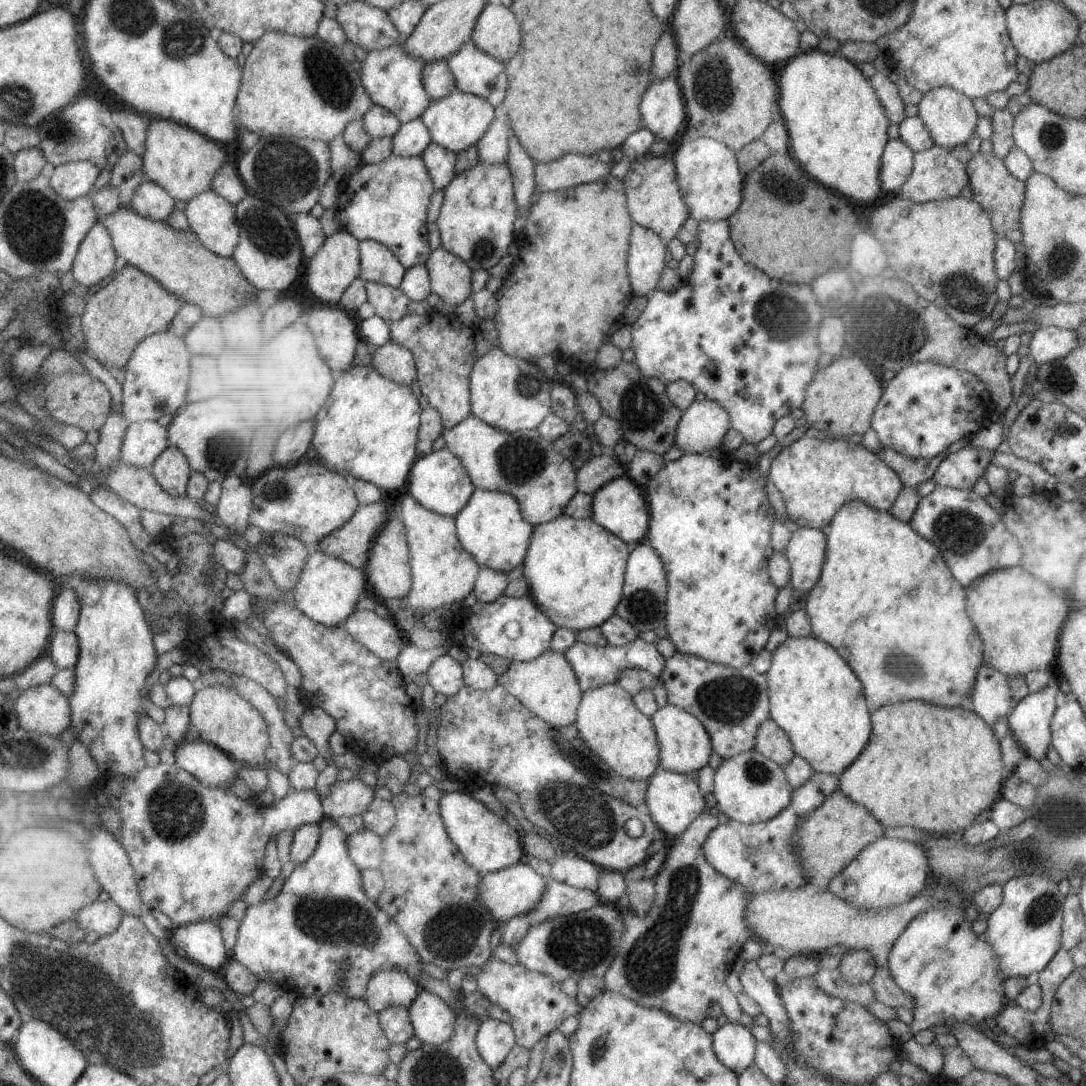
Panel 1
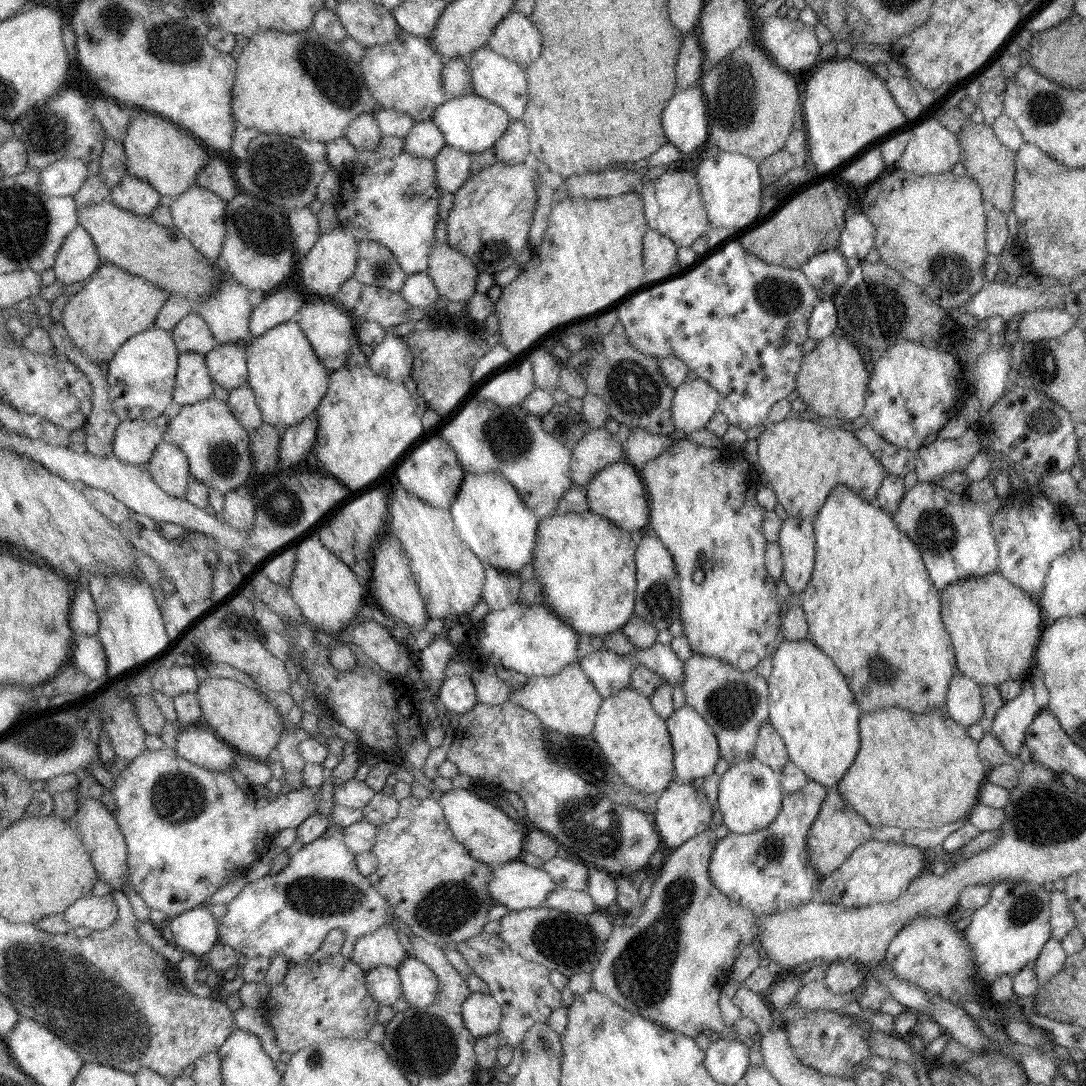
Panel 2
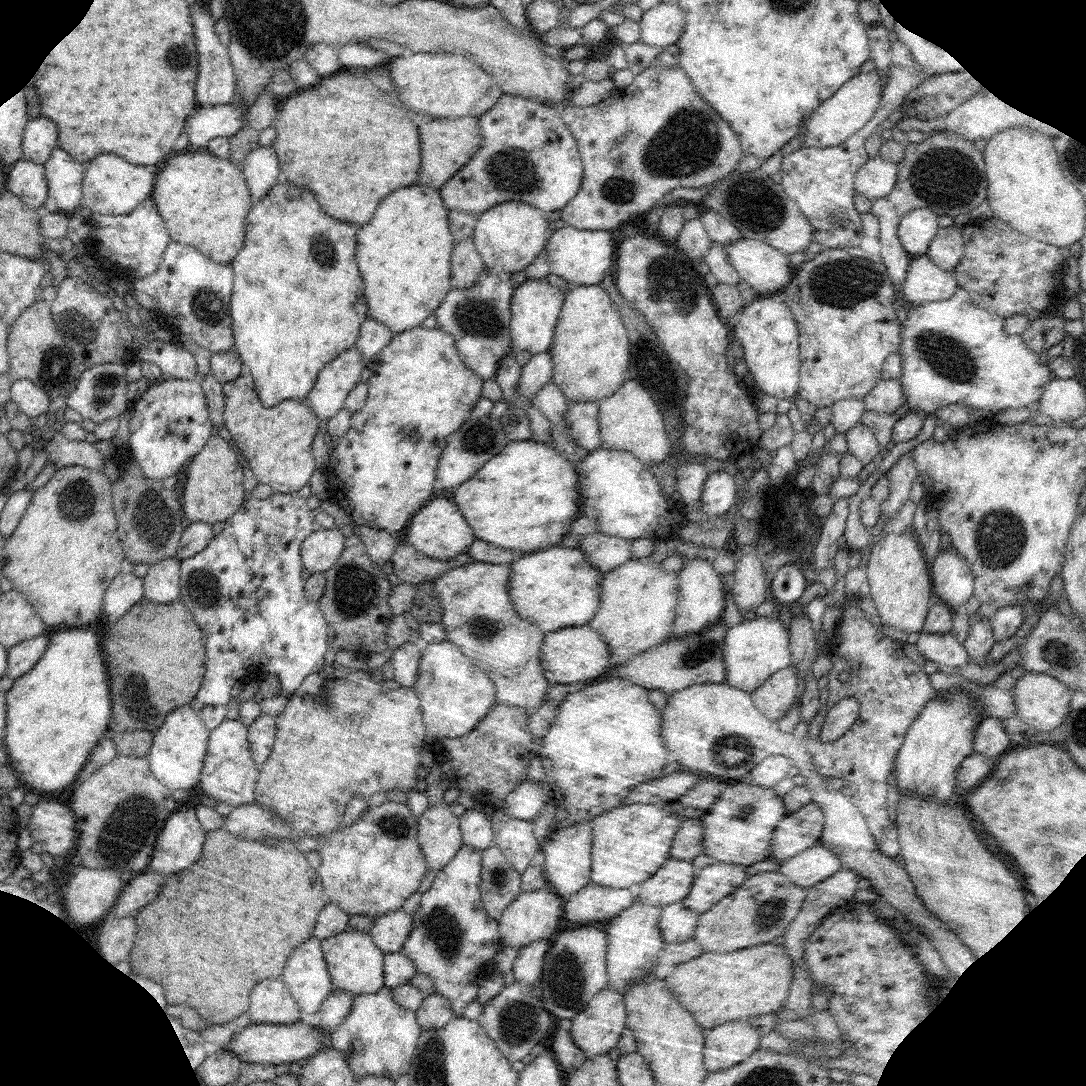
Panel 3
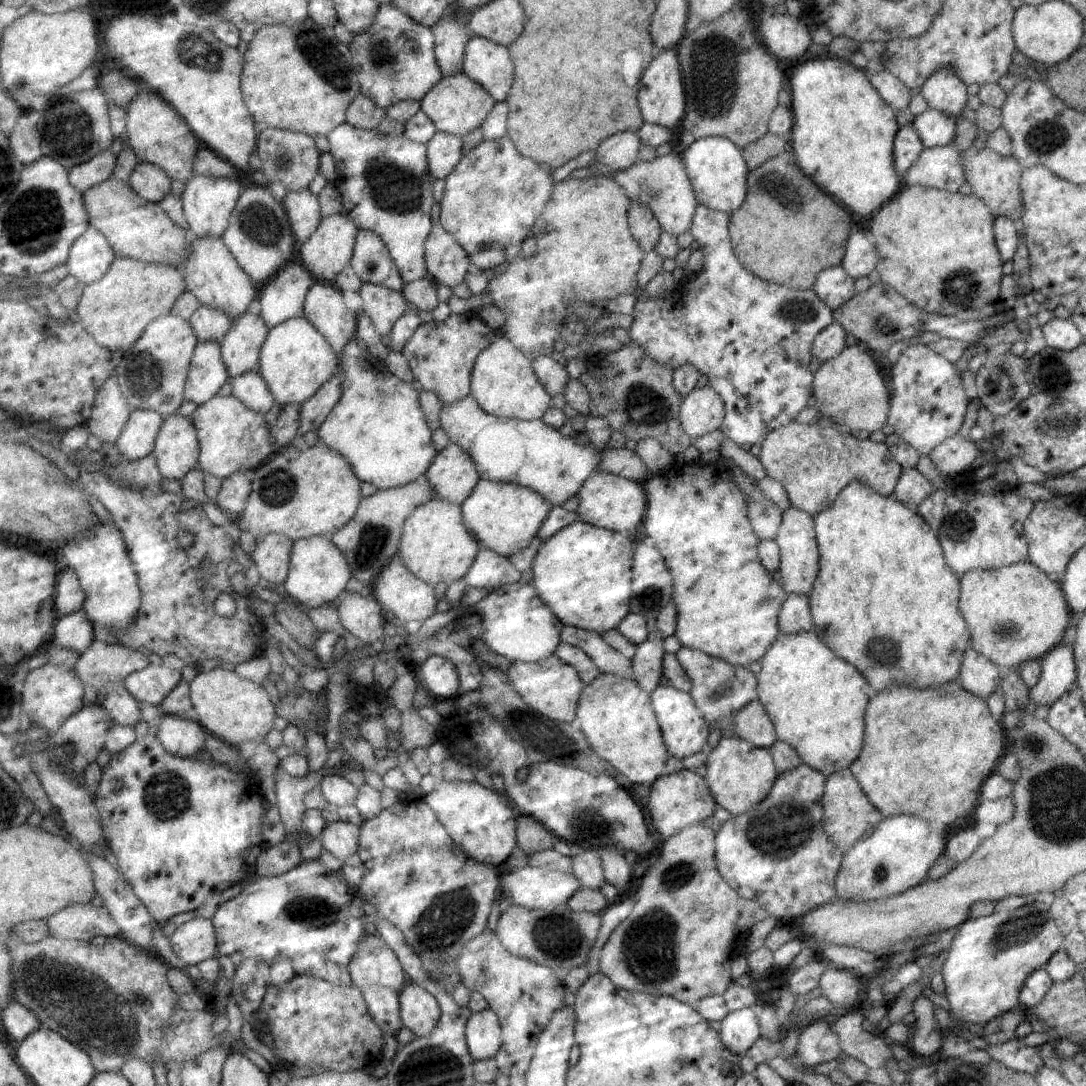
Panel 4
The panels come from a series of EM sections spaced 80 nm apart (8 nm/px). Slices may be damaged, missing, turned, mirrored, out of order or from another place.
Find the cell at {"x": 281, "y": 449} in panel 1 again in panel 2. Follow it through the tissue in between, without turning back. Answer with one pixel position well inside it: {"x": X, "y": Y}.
{"x": 297, "y": 441}

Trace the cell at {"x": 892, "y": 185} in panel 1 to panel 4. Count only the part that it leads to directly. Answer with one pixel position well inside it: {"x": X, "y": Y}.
{"x": 907, "y": 145}

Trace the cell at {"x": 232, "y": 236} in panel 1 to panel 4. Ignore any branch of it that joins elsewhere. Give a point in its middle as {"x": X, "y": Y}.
{"x": 210, "y": 202}

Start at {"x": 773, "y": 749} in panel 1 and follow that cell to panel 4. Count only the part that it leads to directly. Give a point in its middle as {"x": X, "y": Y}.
{"x": 751, "y": 723}

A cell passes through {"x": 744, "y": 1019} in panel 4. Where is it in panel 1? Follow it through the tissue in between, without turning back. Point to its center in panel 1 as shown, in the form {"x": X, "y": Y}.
{"x": 734, "y": 1045}

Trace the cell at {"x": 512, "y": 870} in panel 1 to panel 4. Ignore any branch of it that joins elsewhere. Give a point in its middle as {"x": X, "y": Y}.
{"x": 534, "y": 889}

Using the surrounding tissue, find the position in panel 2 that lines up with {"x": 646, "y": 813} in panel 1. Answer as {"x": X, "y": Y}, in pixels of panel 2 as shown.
{"x": 652, "y": 825}

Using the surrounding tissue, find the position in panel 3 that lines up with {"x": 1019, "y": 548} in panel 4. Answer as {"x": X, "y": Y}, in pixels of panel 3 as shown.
{"x": 169, "y": 253}

